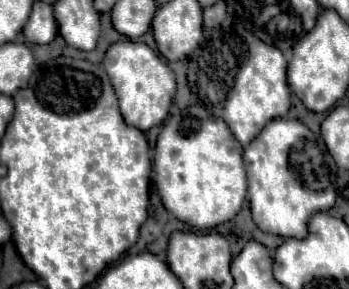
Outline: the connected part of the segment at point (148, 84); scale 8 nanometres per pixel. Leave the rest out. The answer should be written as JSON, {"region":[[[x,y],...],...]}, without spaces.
{"region":[[[131,39],[117,41],[107,49],[103,67],[113,83],[113,89],[119,97],[121,113],[129,125],[147,131],[167,117],[175,95],[175,73],[149,45]]]}

